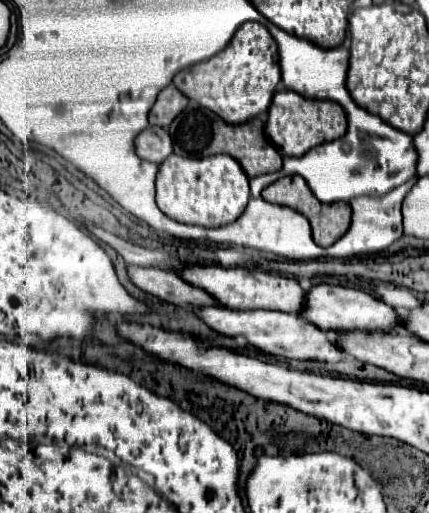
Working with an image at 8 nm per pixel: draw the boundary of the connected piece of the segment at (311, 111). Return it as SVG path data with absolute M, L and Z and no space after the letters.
M278 90L272 98L266 122L266 134L282 156L302 156L322 142L342 138L348 130L348 120L340 104L330 100L310 100L292 90Z

